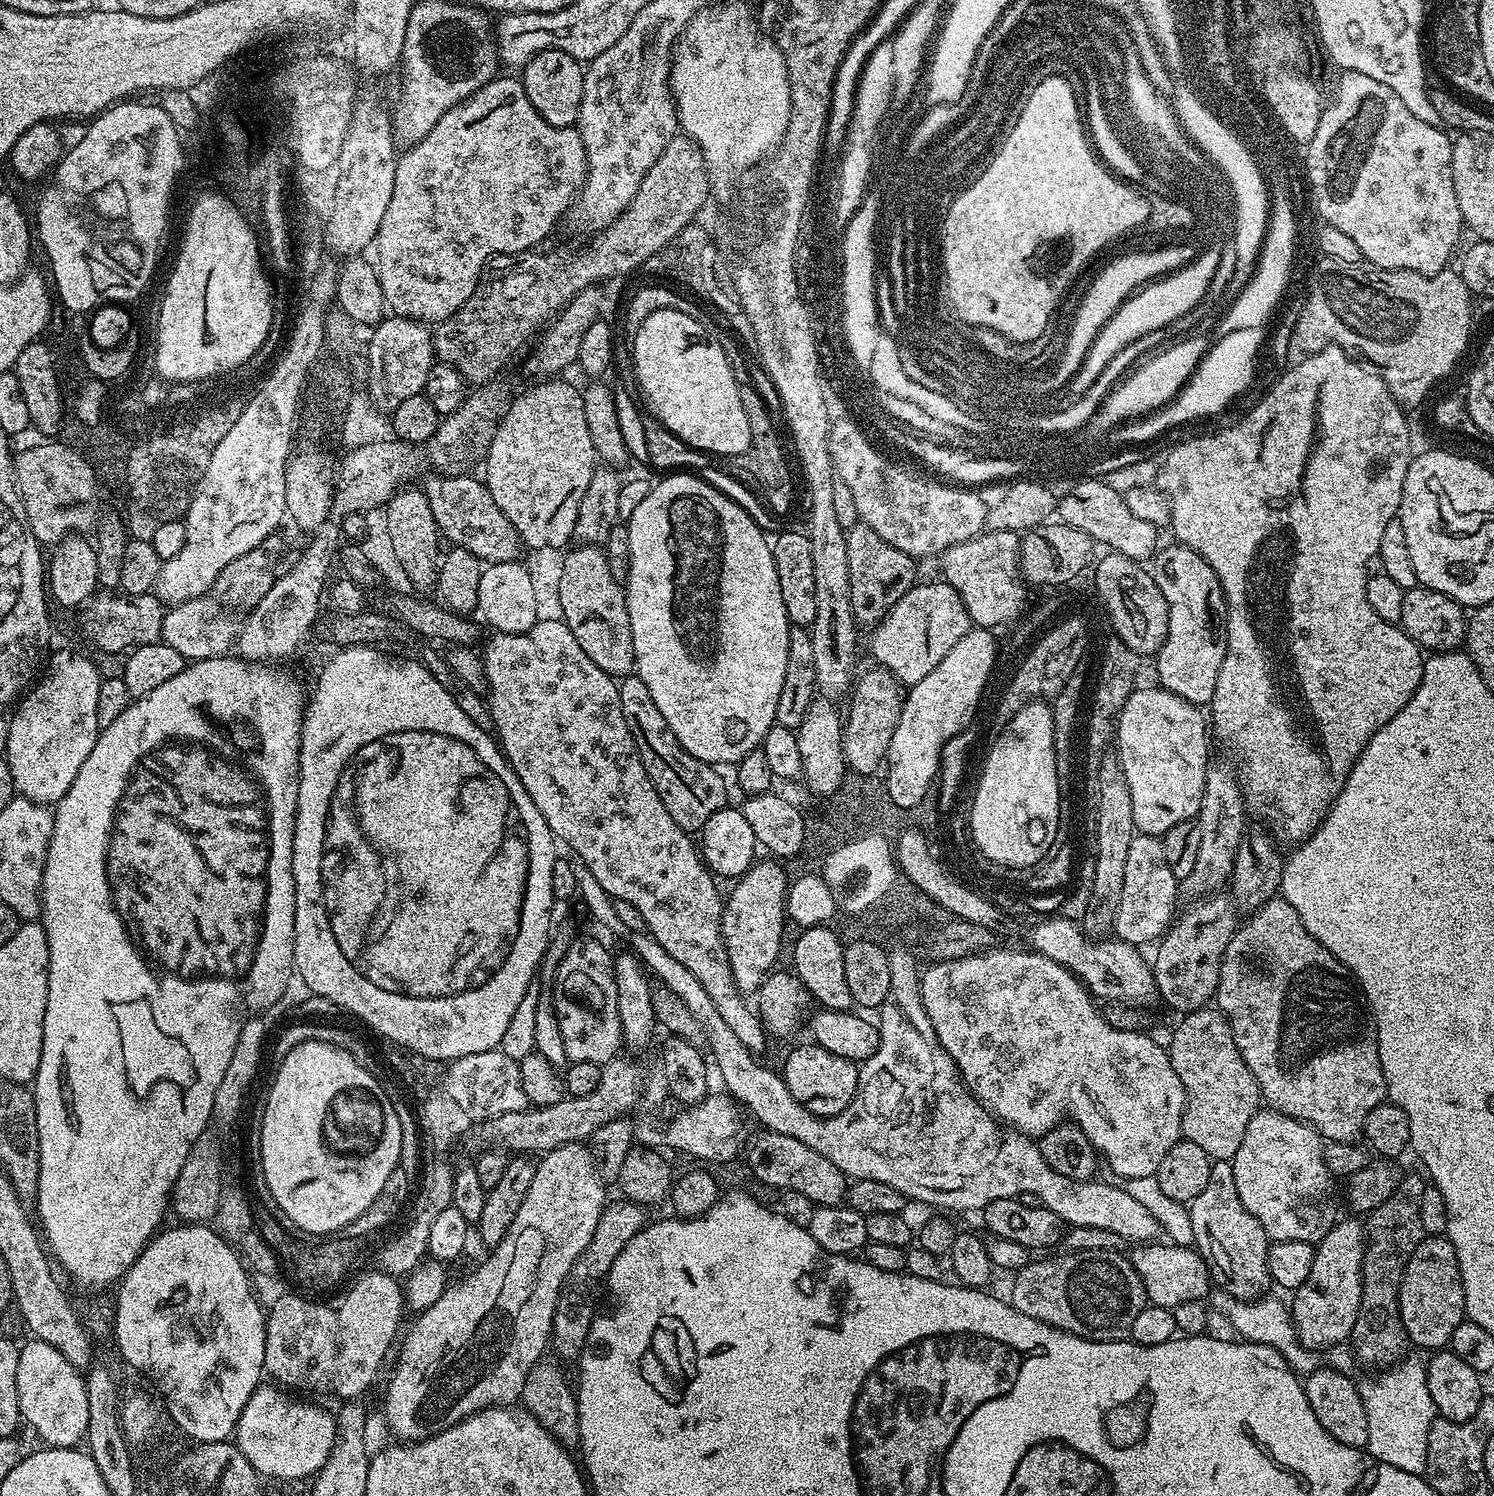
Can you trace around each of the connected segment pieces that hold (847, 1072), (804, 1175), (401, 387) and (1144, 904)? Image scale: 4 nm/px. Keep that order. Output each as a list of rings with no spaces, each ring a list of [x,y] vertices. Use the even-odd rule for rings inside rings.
[[[807,1042],[799,1048],[793,1047],[790,1060],[782,1073],[790,1094],[806,1110],[821,1118],[836,1116],[845,1112],[856,1097],[856,1089],[860,1086],[860,1069],[853,1061],[838,1058],[838,1054],[830,1054],[830,1050],[819,1048],[814,1042]]]
[[[767,1130],[759,1134],[761,1136],[746,1148],[749,1164],[747,1167],[753,1177],[756,1175],[755,1179],[759,1183],[767,1184],[773,1190],[806,1194],[806,1198],[810,1198],[817,1206],[845,1203],[850,1180],[842,1170],[838,1170],[838,1166],[834,1166],[834,1162],[830,1162],[830,1158],[818,1154],[818,1150],[806,1146],[806,1142],[798,1142],[798,1138]]]
[[[395,314],[380,320],[371,329],[370,333],[372,333],[372,337],[369,338],[368,336],[366,340],[369,356],[369,374],[366,387],[377,407],[383,410],[391,410],[398,406],[398,402],[410,398],[410,394],[418,394],[424,391],[426,378],[437,359],[434,336],[427,323],[414,320],[411,316],[398,316]]]
[[[1144,833],[1134,836],[1124,861],[1123,894],[1116,912],[1115,937],[1139,948],[1161,939],[1175,917],[1178,888],[1178,881],[1166,866],[1161,839]]]

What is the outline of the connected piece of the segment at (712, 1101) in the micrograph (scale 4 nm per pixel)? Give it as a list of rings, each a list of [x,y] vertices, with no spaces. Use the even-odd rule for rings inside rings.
[[[714,1092],[702,1103],[679,1111],[664,1124],[665,1128],[654,1122],[640,1122],[636,1129],[637,1141],[647,1148],[672,1148],[690,1154],[700,1159],[697,1160],[700,1162],[711,1164],[714,1160],[722,1160],[722,1163],[728,1164],[734,1160],[732,1158],[745,1143],[744,1122],[739,1111],[741,1109],[732,1096],[724,1092]]]

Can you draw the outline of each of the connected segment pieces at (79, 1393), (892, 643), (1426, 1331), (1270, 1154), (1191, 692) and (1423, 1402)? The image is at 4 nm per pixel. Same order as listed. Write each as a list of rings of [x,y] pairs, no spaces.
[[[35,1338],[29,1339],[29,1344],[24,1344],[20,1349],[20,1357],[18,1358],[18,1368],[17,1368],[17,1396],[18,1402],[20,1403],[20,1414],[23,1420],[23,1423],[26,1425],[29,1424],[30,1427],[33,1428],[34,1431],[37,1432],[38,1435],[41,1436],[45,1441],[43,1442],[45,1445],[54,1447],[54,1448],[76,1448],[79,1445],[79,1440],[83,1438],[84,1435],[89,1435],[90,1432],[90,1421],[92,1418],[92,1410],[90,1407],[90,1397],[88,1394],[88,1386],[85,1380],[85,1377],[82,1375],[82,1372],[78,1369],[75,1369],[74,1366],[70,1364],[59,1353],[54,1346],[47,1345],[46,1342],[37,1340]]]
[[[917,583],[916,587],[904,596],[884,619],[875,625],[872,636],[872,652],[876,655],[875,663],[889,671],[901,685],[911,686],[922,682],[958,642],[973,627],[972,619],[964,608],[962,598],[949,584]]]
[[[1425,1235],[1424,1240],[1414,1250],[1404,1271],[1400,1287],[1400,1313],[1402,1326],[1409,1341],[1420,1348],[1444,1350],[1454,1338],[1454,1330],[1465,1320],[1466,1294],[1462,1282],[1462,1270],[1458,1254],[1447,1235]]]
[[[1261,1110],[1250,1118],[1242,1146],[1232,1157],[1242,1206],[1262,1222],[1269,1241],[1317,1245],[1338,1223],[1336,1184],[1325,1159],[1325,1141],[1316,1129],[1281,1112]]]
[[[1175,546],[1168,552],[1160,572],[1155,573],[1156,585],[1168,603],[1168,636],[1159,652],[1155,653],[1156,676],[1159,687],[1174,693],[1178,698],[1197,706],[1211,705],[1216,694],[1218,674],[1222,670],[1224,650],[1226,647],[1226,605],[1224,603],[1224,589],[1220,586],[1220,579],[1214,574],[1210,562],[1202,558],[1194,548]]]
[[[1410,1356],[1394,1368],[1372,1374],[1369,1380],[1361,1379],[1358,1387],[1370,1422],[1368,1455],[1398,1470],[1427,1473],[1430,1426],[1438,1416],[1434,1400],[1430,1397],[1427,1365]]]

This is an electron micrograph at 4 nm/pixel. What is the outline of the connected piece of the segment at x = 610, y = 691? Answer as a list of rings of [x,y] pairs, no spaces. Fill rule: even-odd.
[[[563,619],[558,620],[537,620],[532,628],[524,633],[504,633],[493,631],[492,637],[488,640],[488,645],[482,648],[482,659],[484,662],[484,684],[488,688],[488,708],[492,711],[492,724],[496,727],[494,731],[495,739],[498,741],[500,750],[508,760],[508,764],[514,770],[516,777],[522,782],[526,794],[538,806],[542,818],[546,818],[546,826],[550,826],[553,837],[561,845],[564,844],[575,853],[578,858],[582,858],[590,873],[598,880],[603,890],[608,892],[614,901],[625,900],[630,902],[630,906],[638,909],[638,914],[642,914],[644,919],[644,928],[661,944],[663,950],[666,950],[670,957],[676,958],[678,962],[686,966],[694,974],[695,978],[705,987],[707,994],[713,999],[714,1005],[718,1008],[722,1020],[734,1030],[734,1035],[746,1046],[746,1050],[753,1054],[764,1054],[768,1052],[768,1043],[770,1041],[769,1033],[766,1031],[766,1024],[763,1019],[753,1009],[748,1009],[745,993],[741,992],[736,986],[736,979],[730,966],[728,951],[724,945],[724,906],[722,892],[716,889],[717,881],[707,864],[704,863],[701,853],[692,845],[693,837],[670,818],[670,813],[666,811],[666,806],[662,806],[662,798],[658,798],[658,790],[650,782],[646,770],[642,766],[640,756],[634,750],[632,735],[628,732],[626,718],[622,718],[622,702],[620,701],[620,689],[617,681],[608,676],[590,658],[586,658],[586,653],[582,651],[582,646],[578,646],[574,634],[564,624]]]

